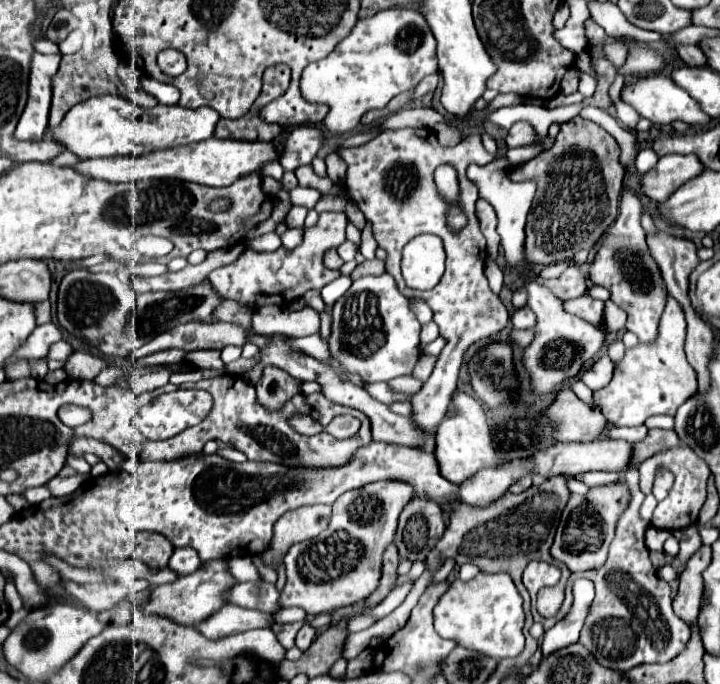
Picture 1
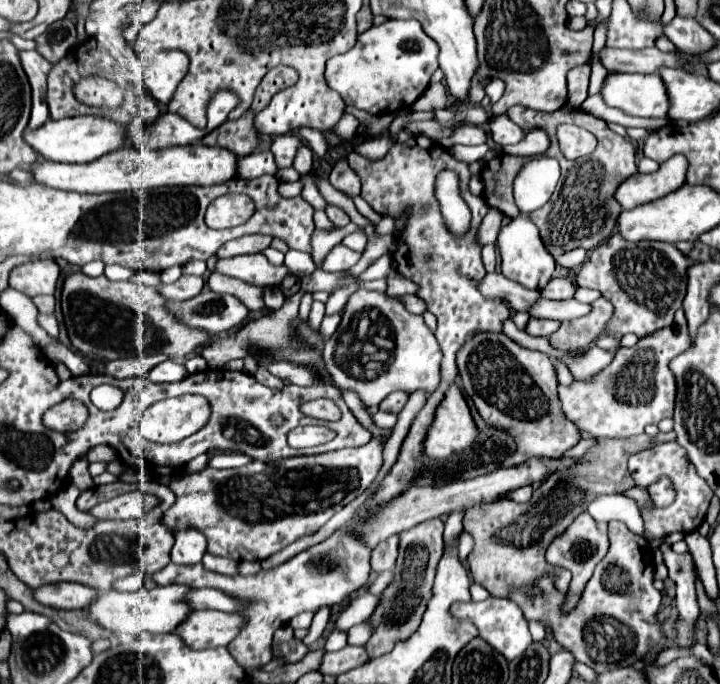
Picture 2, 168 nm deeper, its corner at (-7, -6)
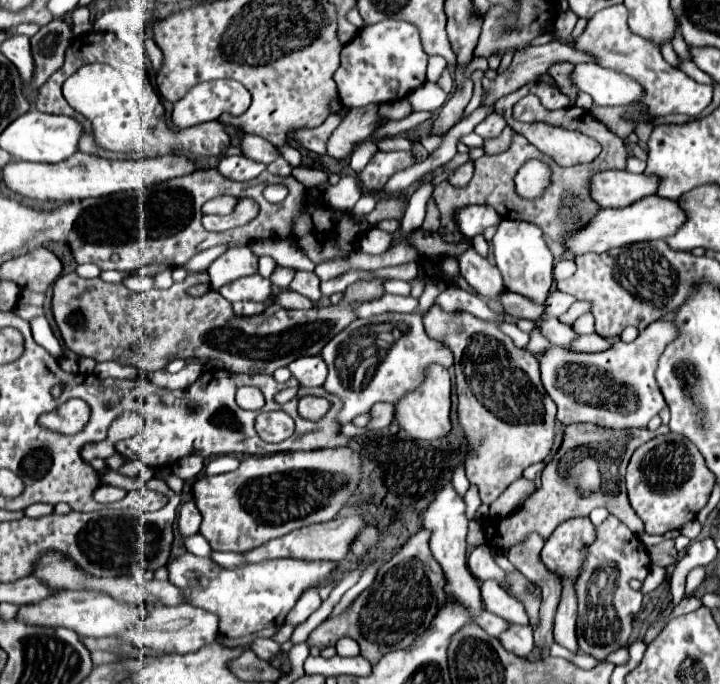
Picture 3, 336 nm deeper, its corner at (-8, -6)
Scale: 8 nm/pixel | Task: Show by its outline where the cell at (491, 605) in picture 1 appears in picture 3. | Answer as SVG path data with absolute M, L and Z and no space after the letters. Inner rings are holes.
M514 622L508 624L506 632L502 632L498 636L498 640L508 652L512 652L516 656L526 656L534 648L532 628L530 626L522 626L522 624L514 624Z

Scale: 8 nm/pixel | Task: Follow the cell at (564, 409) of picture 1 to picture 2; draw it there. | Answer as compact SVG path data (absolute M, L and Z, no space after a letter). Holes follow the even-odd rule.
M477 332L457 352L457 368L465 392L473 400L481 418L507 432L517 448L499 468L517 466L529 458L559 458L565 450L579 442L579 432L565 420L557 396L557 380L551 358L519 346L505 334Z

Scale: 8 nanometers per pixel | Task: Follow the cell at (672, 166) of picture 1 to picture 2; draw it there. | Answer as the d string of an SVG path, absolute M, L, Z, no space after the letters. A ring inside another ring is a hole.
M677 154L665 160L657 172L653 174L633 174L619 184L615 190L615 200L621 208L637 208L637 204L645 204L649 200L657 200L657 196L667 196L669 192L677 190L685 182L685 156Z

